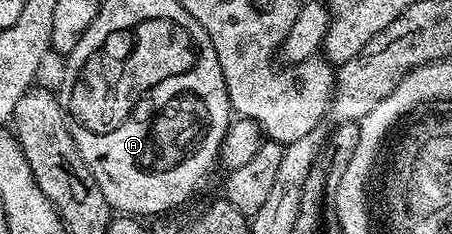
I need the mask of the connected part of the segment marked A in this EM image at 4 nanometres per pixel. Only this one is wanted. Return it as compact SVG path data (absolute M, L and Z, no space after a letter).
M206 29L198 31L198 35L202 35L202 37L200 37L200 45L202 45L202 51L204 51L204 55L206 55L206 61L200 61L194 71L176 71L176 73L164 75L162 79L158 79L158 81L154 81L154 83L148 83L148 85L136 95L136 99L132 101L132 105L130 105L128 111L126 111L126 115L122 117L124 123L122 123L116 131L110 131L110 133L86 133L82 127L76 127L76 125L74 125L74 123L76 123L74 117L68 117L68 128L74 137L74 145L82 157L82 161L86 161L90 173L94 173L94 181L98 181L98 189L102 189L102 193L106 197L109 207L115 209L117 212L127 213L132 217L145 217L144 215L160 217L165 213L175 212L172 210L174 210L175 207L182 206L183 203L199 189L200 182L207 177L208 170L211 169L212 163L214 167L214 164L217 162L220 154L220 146L224 140L224 134L228 131L230 122L228 94L226 93L226 81L222 77L222 65L218 65L218 53L214 53L214 45L210 41Z

